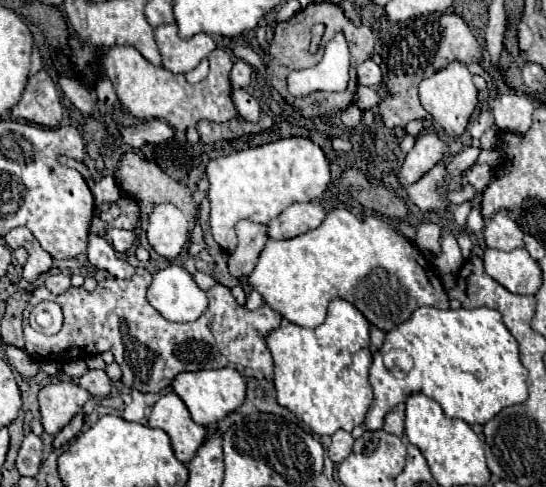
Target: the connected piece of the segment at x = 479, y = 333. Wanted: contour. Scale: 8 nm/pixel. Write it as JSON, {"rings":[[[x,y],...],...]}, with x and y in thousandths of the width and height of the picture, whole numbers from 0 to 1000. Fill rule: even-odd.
{"rings":[[[767,630],[753,651],[731,663],[705,688],[701,713],[683,725],[683,749],[676,758],[676,786],[683,795],[687,819],[668,856],[668,877],[679,885],[698,881],[705,852],[731,828],[738,828],[756,807],[775,807],[797,819],[819,856],[844,860],[859,873],[892,869],[918,840],[958,828],[965,819],[965,758],[951,741],[951,708],[932,676],[921,667],[914,639],[899,630],[877,634],[800,634],[800,630]],[[712,717],[742,717],[756,737],[756,758],[742,774],[723,774],[701,745],[701,725]]]}

